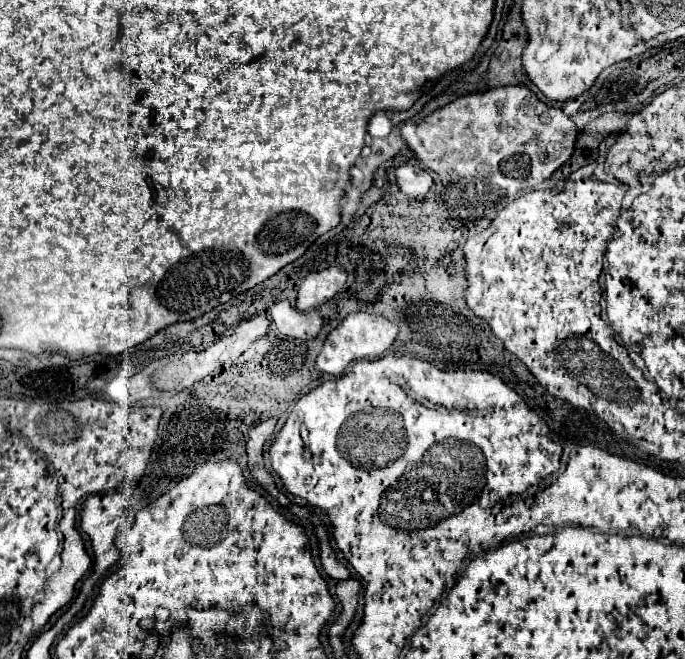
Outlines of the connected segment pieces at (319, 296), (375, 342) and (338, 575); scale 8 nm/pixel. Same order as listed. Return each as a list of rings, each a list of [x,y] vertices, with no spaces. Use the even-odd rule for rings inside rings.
[[[340,265],[318,273],[310,273],[300,285],[296,309],[300,311],[318,309],[328,299],[332,299],[344,287],[344,283],[346,283],[346,271]]]
[[[350,313],[334,331],[330,331],[316,363],[324,373],[338,377],[352,361],[358,361],[364,357],[380,357],[396,341],[396,337],[398,337],[396,323],[372,313]]]
[[[326,547],[326,549],[322,551],[322,565],[324,565],[326,573],[328,573],[332,579],[350,579],[350,577],[352,577],[350,571],[348,571],[348,567],[338,561],[338,557],[336,557],[336,553],[334,553],[332,547]]]

